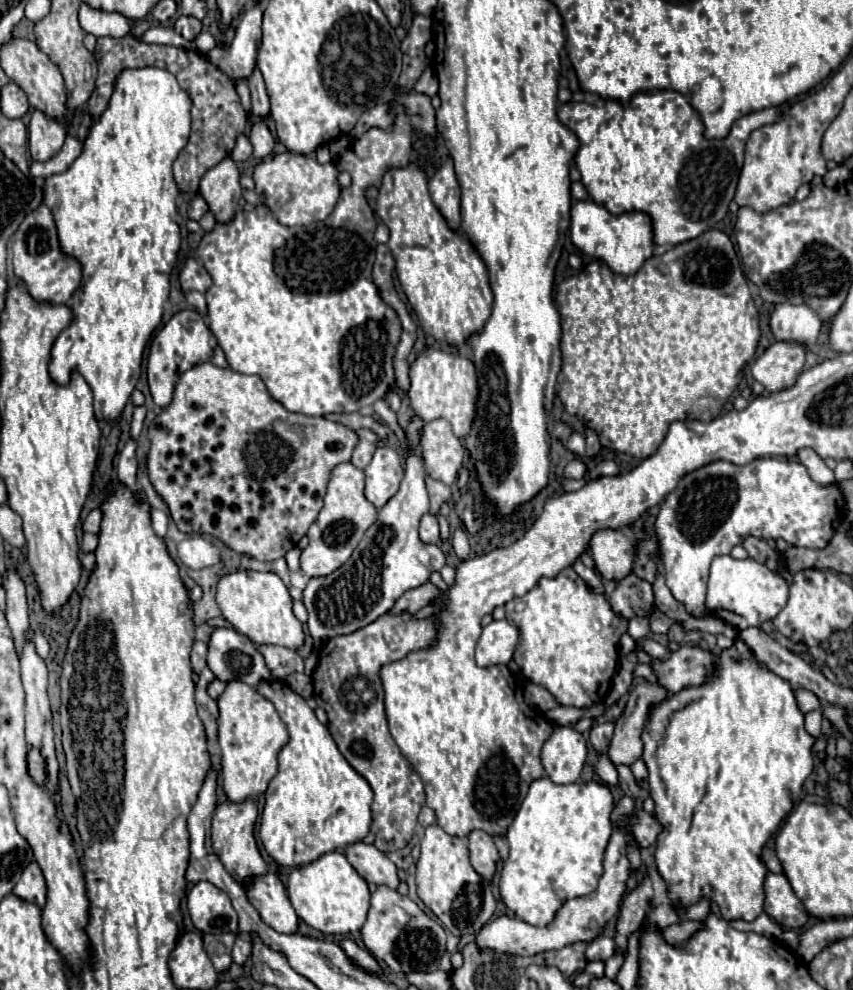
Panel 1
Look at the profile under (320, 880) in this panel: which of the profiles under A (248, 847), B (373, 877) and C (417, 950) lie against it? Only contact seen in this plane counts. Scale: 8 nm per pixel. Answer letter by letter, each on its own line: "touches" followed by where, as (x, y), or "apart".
A: apart
B: touches (356, 870)
C: touches (367, 911)

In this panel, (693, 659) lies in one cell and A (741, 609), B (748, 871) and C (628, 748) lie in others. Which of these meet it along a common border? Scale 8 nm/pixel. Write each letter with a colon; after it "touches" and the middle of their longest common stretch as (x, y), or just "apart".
A: apart
B: touches (697, 684)
C: touches (661, 686)

